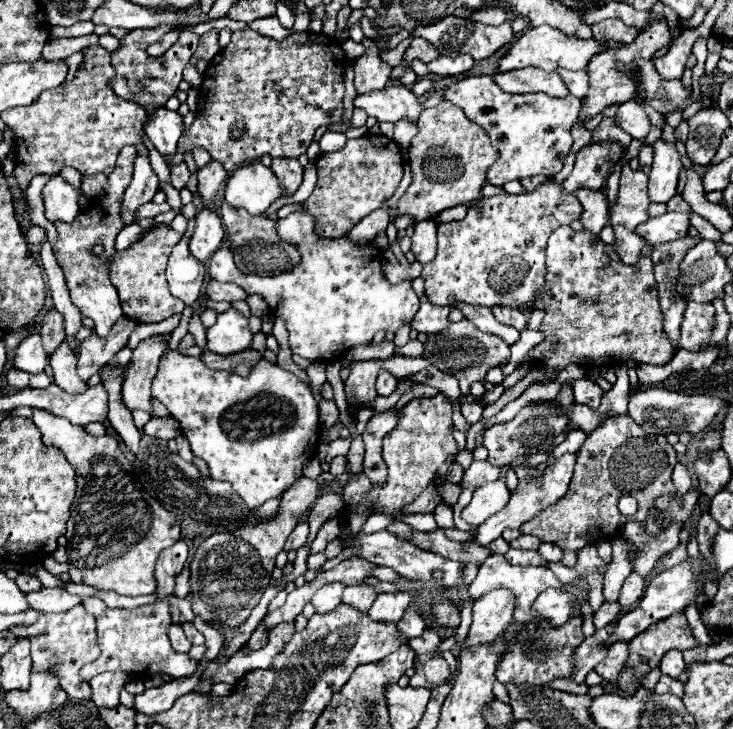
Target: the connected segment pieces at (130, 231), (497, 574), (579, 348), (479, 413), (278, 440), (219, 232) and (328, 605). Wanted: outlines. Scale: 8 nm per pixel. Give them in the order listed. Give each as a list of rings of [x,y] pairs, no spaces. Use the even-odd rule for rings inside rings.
[[[131,224],[129,227],[125,227],[120,231],[116,238],[115,248],[118,251],[122,251],[129,246],[131,246],[135,241],[141,237],[141,235],[145,232],[140,226],[137,224]]]
[[[489,555],[485,559],[485,563],[479,567],[479,573],[475,577],[475,581],[469,585],[469,595],[473,599],[479,599],[481,595],[485,595],[487,591],[495,589],[495,587],[507,587],[515,593],[517,605],[515,605],[515,613],[513,613],[513,623],[527,623],[527,619],[531,619],[531,603],[535,601],[535,597],[547,589],[547,587],[555,587],[557,577],[547,569],[547,567],[513,567],[505,561],[503,555]]]
[[[559,227],[551,233],[547,243],[547,291],[539,295],[539,303],[535,303],[535,307],[547,311],[541,325],[541,329],[545,331],[545,341],[531,349],[523,357],[523,361],[543,365],[549,373],[561,371],[569,363],[591,369],[607,367],[609,363],[627,359],[633,359],[637,363],[665,365],[675,355],[675,347],[663,331],[663,311],[659,305],[651,259],[643,257],[639,261],[639,267],[627,267],[625,263],[611,259],[607,255],[605,243],[591,231],[577,233],[571,227]]]
[[[478,403],[465,404],[460,407],[463,417],[467,419],[467,423],[477,423],[483,417],[484,408]]]
[[[169,351],[161,357],[151,395],[159,399],[181,423],[181,431],[187,437],[193,455],[209,465],[211,477],[231,483],[233,491],[243,499],[249,509],[257,509],[267,499],[281,497],[283,491],[301,477],[305,461],[315,455],[319,433],[319,407],[311,395],[309,385],[291,371],[285,371],[265,359],[261,359],[247,377],[241,377],[235,373],[211,369],[197,357]],[[247,425],[249,437],[241,437],[241,431]]]
[[[203,209],[197,215],[197,227],[193,237],[189,239],[189,251],[193,253],[193,257],[201,263],[207,263],[211,259],[211,255],[219,249],[221,241],[225,237],[221,219],[217,217],[215,211],[211,209]]]
[[[327,583],[313,595],[311,605],[315,607],[317,613],[333,611],[341,603],[341,593],[343,593],[343,585],[341,583]]]

